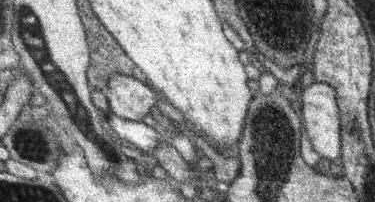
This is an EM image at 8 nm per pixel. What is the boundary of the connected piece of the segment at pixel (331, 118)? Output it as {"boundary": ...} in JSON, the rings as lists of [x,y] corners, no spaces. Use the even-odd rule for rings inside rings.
{"boundary":[[[314,81],[302,93],[304,128],[314,151],[327,160],[342,157],[343,121],[335,87]]]}

